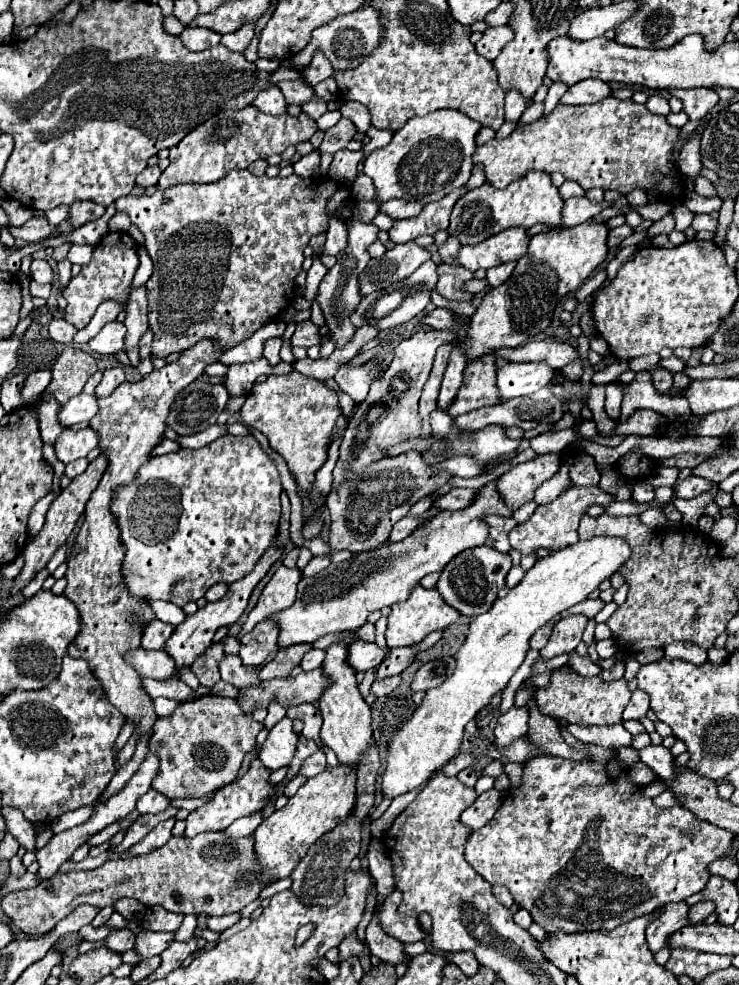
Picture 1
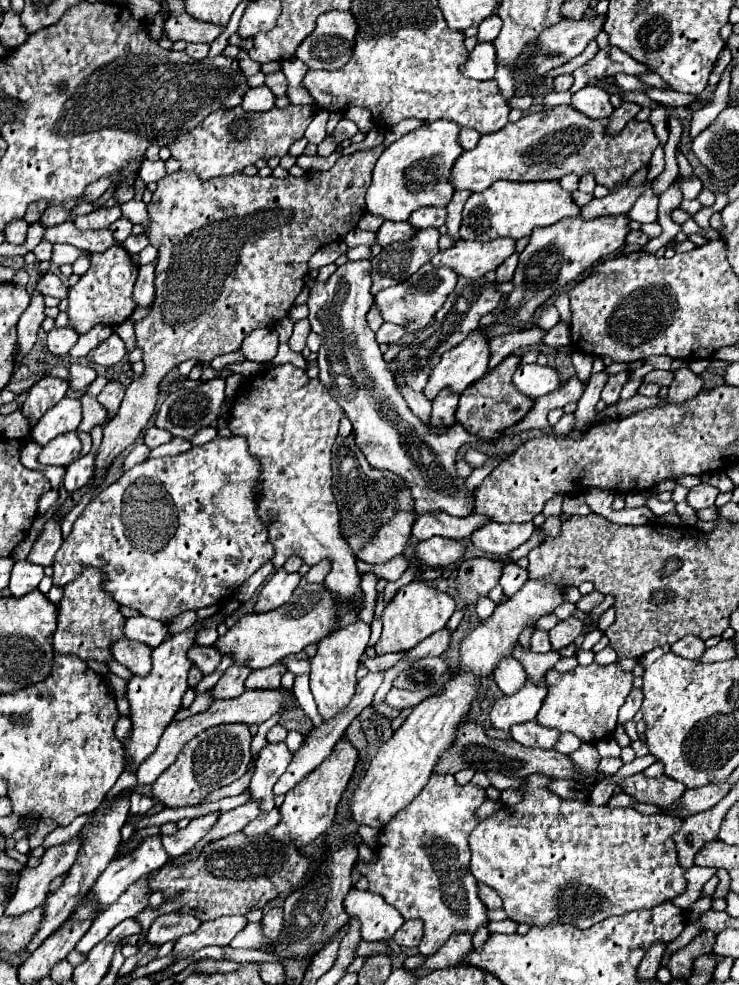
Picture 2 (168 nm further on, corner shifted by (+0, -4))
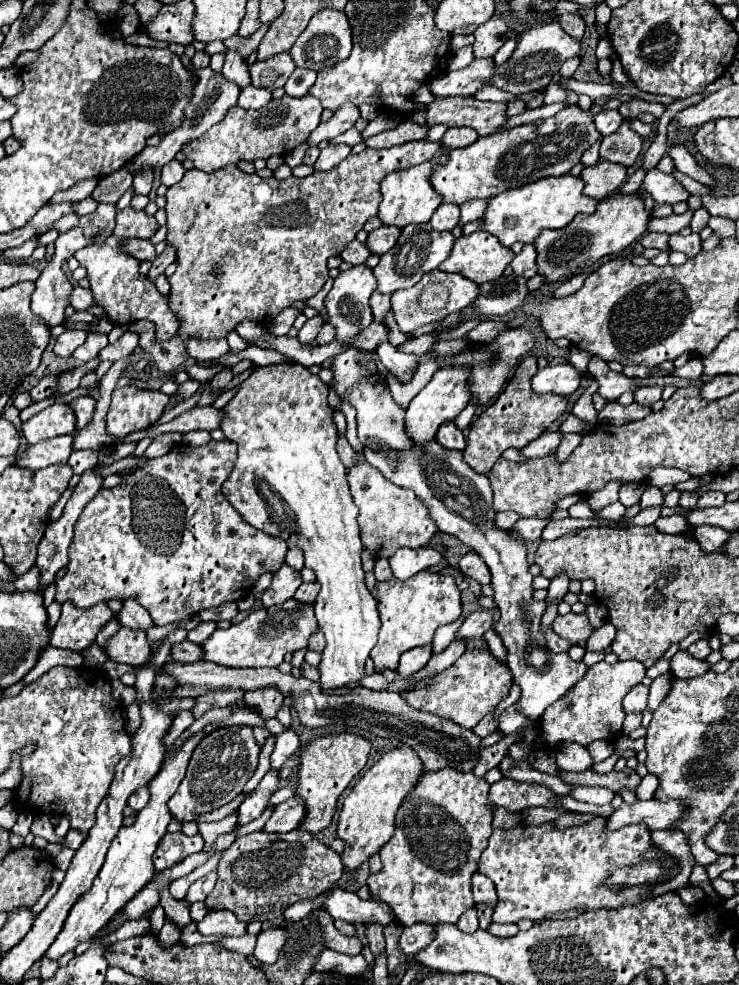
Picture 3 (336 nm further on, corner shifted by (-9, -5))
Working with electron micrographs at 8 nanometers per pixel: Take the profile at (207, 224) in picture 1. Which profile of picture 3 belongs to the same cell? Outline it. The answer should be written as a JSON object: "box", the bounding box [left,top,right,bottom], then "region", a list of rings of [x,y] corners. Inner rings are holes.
{"box":[129,140,439,374],"region":[[[425,140],[383,150],[365,148],[361,154],[349,154],[333,170],[313,172],[307,178],[291,176],[287,180],[277,180],[273,176],[259,178],[257,174],[239,170],[237,166],[225,166],[225,170],[215,170],[211,174],[197,168],[187,170],[183,180],[171,186],[165,194],[167,244],[177,250],[179,262],[175,274],[169,276],[169,308],[179,320],[179,330],[171,340],[157,342],[153,322],[131,322],[129,330],[139,334],[139,346],[151,356],[157,370],[173,374],[183,362],[191,358],[187,352],[187,340],[227,338],[227,334],[245,320],[269,326],[283,308],[293,306],[299,300],[309,300],[323,288],[325,280],[329,278],[327,258],[339,256],[341,250],[355,240],[355,234],[363,228],[363,224],[371,216],[377,216],[381,202],[379,182],[393,170],[409,168],[429,160],[437,148],[439,144]]]}

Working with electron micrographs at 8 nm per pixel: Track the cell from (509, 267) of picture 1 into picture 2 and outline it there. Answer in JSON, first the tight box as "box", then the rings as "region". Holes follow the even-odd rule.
{"box":[496,253,518,283],"region":[[[512,253],[498,269],[496,269],[496,281],[498,283],[506,283],[506,281],[512,281],[514,277],[514,269],[516,269],[516,263],[518,263],[518,253]]]}

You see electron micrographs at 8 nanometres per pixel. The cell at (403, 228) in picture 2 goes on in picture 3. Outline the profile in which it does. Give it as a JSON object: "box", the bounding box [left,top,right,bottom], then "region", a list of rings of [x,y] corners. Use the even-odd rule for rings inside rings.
{"box":[367,226,401,256],"region":[[[381,226],[381,228],[377,228],[377,230],[373,230],[373,232],[369,234],[367,246],[369,246],[369,250],[371,250],[373,254],[379,254],[379,256],[381,256],[381,254],[385,254],[389,248],[395,246],[399,234],[401,234],[401,228],[397,228],[397,226]]]}

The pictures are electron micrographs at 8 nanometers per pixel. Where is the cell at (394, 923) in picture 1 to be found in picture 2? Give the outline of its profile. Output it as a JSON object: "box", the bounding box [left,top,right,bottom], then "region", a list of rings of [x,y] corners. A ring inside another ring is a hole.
{"box":[344,889,404,941],"region":[[[352,889],[344,899],[348,917],[360,921],[360,935],[364,941],[392,939],[398,927],[404,923],[400,913],[388,905],[380,895]]]}

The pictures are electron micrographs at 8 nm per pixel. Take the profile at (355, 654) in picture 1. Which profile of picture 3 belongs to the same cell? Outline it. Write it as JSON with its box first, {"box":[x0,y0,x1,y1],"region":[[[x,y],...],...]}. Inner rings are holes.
{"box":[395,646,431,678],"region":[[[421,646],[421,648],[413,648],[407,650],[405,654],[401,654],[399,664],[395,668],[397,678],[407,678],[411,674],[415,674],[417,670],[421,670],[431,658],[431,646]]]}

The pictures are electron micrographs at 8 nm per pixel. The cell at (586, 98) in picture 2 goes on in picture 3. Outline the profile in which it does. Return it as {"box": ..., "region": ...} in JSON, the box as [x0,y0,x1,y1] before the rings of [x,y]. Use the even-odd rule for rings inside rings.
{"box":[595,110,621,136],"region":[[[601,110],[599,114],[595,114],[595,126],[597,126],[597,130],[603,134],[603,136],[607,136],[607,134],[613,134],[617,128],[619,128],[619,124],[621,124],[621,114],[617,112],[617,110]]]}

